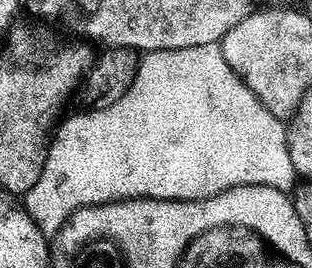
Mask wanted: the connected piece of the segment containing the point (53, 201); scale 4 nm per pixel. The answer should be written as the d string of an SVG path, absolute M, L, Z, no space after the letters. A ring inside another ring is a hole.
M211 44L190 46L188 49L162 49L158 52L143 53L136 65L134 78L126 92L122 94L122 98L118 98L118 102L105 108L80 110L77 116L70 117L64 125L62 124L55 129L47 145L38 182L34 182L32 189L22 196L24 211L45 234L59 232L71 216L82 208L113 204L115 200L205 200L234 186L259 184L269 184L271 188L283 189L286 186L284 184L288 183L294 174L292 164L289 162L287 145L284 143L284 128L281 121L271 116L261 104L257 103L256 96L237 80L221 58L219 49Z

